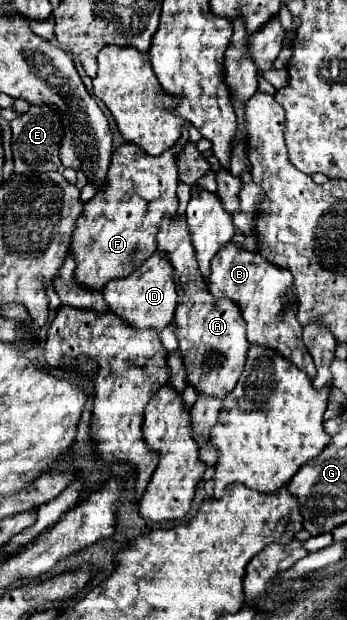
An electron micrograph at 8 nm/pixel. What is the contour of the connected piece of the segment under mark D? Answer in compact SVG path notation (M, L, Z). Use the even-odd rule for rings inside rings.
M156 250L152 256L148 256L128 276L110 280L110 284L106 284L102 292L104 292L104 300L106 300L108 308L112 312L116 312L128 324L134 324L136 328L162 330L174 318L174 308L178 304L174 266L170 266L166 252L160 252L160 250Z

